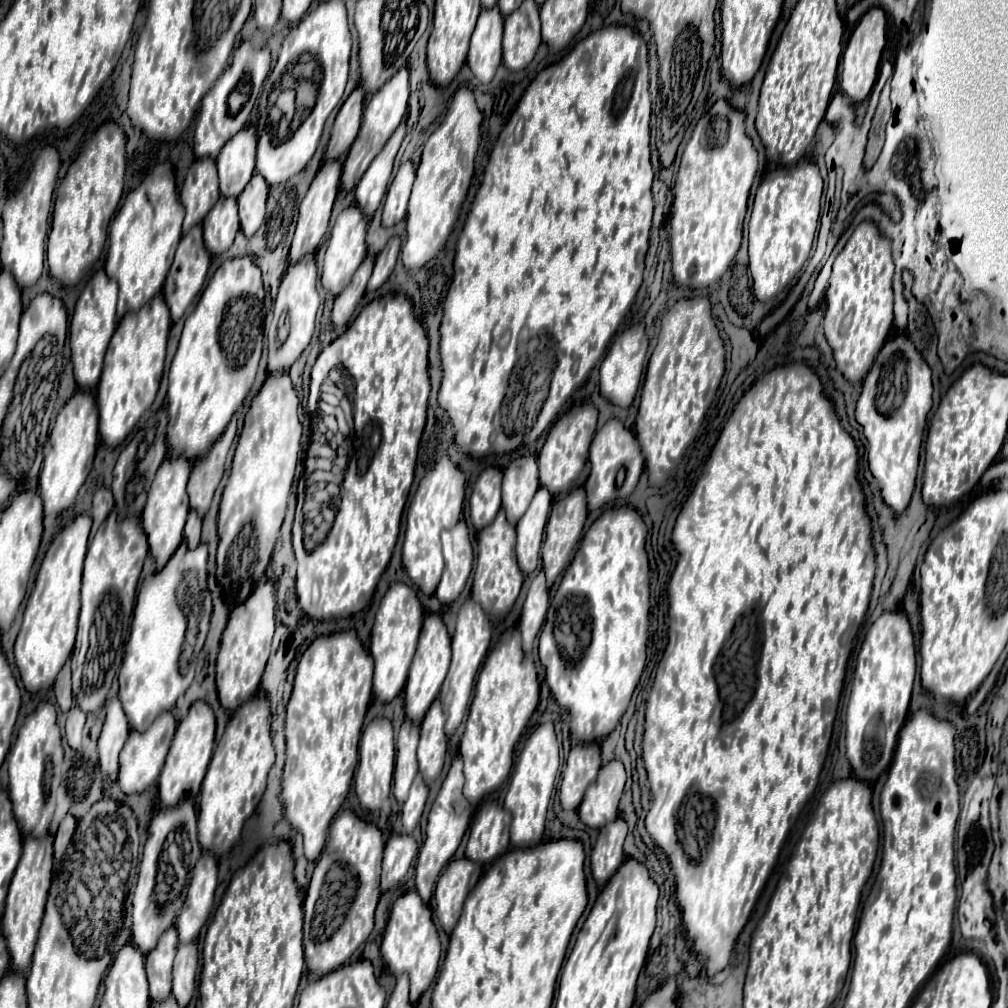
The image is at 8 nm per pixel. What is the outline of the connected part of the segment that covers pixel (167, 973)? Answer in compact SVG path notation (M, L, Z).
M170 925L156 943L156 949L152 949L152 953L146 955L146 975L152 1001L162 1001L172 991L172 961L176 945L178 945L178 933L176 927Z

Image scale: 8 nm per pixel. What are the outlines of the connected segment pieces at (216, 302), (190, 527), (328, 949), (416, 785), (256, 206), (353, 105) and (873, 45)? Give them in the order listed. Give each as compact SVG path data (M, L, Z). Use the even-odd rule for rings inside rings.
M250 257L224 261L202 291L200 301L184 323L174 357L176 363L172 359L168 375L166 438L172 457L202 457L242 405L262 353L262 303L260 269ZM258 335L258 349L252 351L252 341L258 341Z
M190 509L188 521L184 527L184 539L186 539L186 545L190 549L194 549L200 543L200 529L202 529L202 517L198 515L196 509Z
M348 809L334 817L326 837L326 845L316 861L310 887L304 899L304 957L306 957L306 967L310 971L316 971L320 975L336 971L368 939L374 927L374 909L380 897L378 879L380 879L382 851L384 851L382 831L374 823L362 821L356 813Z
M418 773L416 781L412 781L412 789L410 789L408 799L402 807L402 825L404 825L406 833L412 833L412 829L420 823L426 799L428 799L428 787L426 787L424 779Z
M252 177L244 187L244 193L238 197L238 215L240 227L246 237L252 237L264 223L264 207L268 197L268 183L264 177Z
M358 85L350 97L344 101L342 109L336 115L334 127L332 127L332 137L326 149L324 159L326 161L334 161L342 155L348 153L352 141L356 139L356 133L360 129L360 121L362 121L362 109L364 109L364 89L362 85Z
M868 9L862 19L858 21L846 51L842 53L842 91L846 93L848 99L852 99L854 103L866 99L872 91L872 85L876 81L876 73L878 73L878 63L880 63L880 55L886 47L886 15L882 9Z

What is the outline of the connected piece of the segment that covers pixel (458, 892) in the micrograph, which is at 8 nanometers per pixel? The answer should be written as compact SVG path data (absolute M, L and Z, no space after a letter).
M456 859L450 861L436 885L436 915L442 929L450 935L460 913L462 903L470 891L470 879L474 873L474 861L470 859Z

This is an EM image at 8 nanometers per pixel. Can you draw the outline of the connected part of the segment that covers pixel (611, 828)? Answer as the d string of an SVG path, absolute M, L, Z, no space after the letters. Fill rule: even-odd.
M622 817L612 821L612 825L604 825L604 829L600 829L600 835L590 855L592 877L598 883L598 887L604 887L604 883L612 877L612 873L624 861L622 843L626 837L626 829L628 827Z

